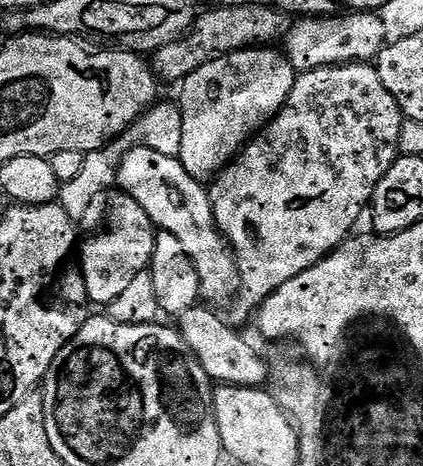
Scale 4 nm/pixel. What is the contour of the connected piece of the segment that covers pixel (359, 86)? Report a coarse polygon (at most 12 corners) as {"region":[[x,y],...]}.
{"region":[[372,62],[298,74],[207,190],[234,324],[336,251],[402,154]]}

